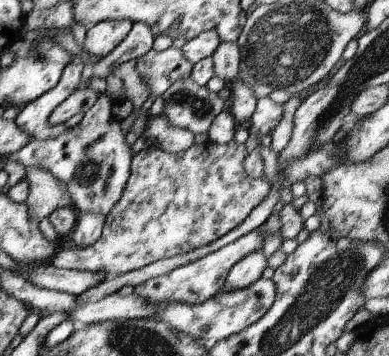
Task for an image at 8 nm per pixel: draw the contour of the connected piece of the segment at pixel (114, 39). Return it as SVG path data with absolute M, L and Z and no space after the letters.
M105 20L95 26L91 26L85 34L85 50L87 54L95 54L97 58L103 58L111 54L129 34L129 30L135 24L131 20Z

